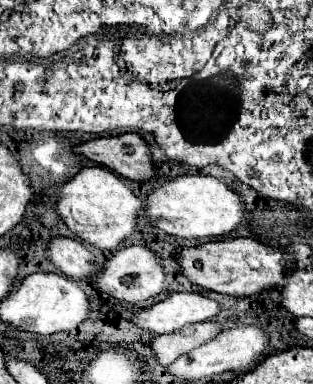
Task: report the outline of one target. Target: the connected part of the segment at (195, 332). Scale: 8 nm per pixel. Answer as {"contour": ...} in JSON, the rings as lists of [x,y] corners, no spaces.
{"contour":[[[201,322],[201,324],[189,324],[177,332],[165,334],[165,336],[155,336],[151,340],[151,346],[157,354],[157,360],[163,366],[173,364],[177,356],[183,356],[185,352],[191,352],[193,348],[213,340],[213,336],[219,336],[223,332],[219,322]]]}

